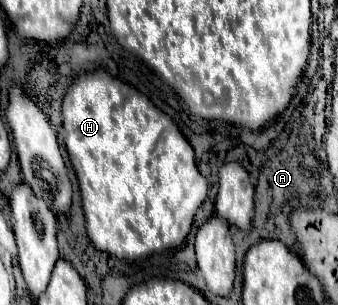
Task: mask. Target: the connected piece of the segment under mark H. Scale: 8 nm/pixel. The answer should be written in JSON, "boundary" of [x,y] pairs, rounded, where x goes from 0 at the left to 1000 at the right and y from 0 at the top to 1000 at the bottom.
{"boundary":[[[281,230],[269,243],[240,243],[228,249],[192,321],[186,321],[186,420],[192,420],[192,479],[198,479],[198,498],[204,498],[204,518],[210,518],[210,538],[222,551],[222,570],[228,570],[228,590],[234,590],[234,616],[240,616],[240,649],[246,649],[246,689],[257,689],[257,767],[269,780],[269,793],[281,800],[287,820],[299,826],[317,826],[322,839],[340,839],[352,852],[405,852],[417,839],[447,839],[447,833],[470,833],[482,820],[506,820],[506,813],[530,813],[559,754],[565,754],[565,734],[571,734],[571,715],[589,689],[589,675],[601,669],[601,656],[612,649],[612,597],[607,584],[589,570],[583,557],[583,538],[577,538],[577,505],[571,505],[571,485],[565,472],[547,459],[547,446],[530,433],[530,420],[518,413],[518,400],[482,374],[470,354],[459,354],[423,308],[411,308],[405,295],[393,295],[382,275],[322,249],[311,230]]]}

